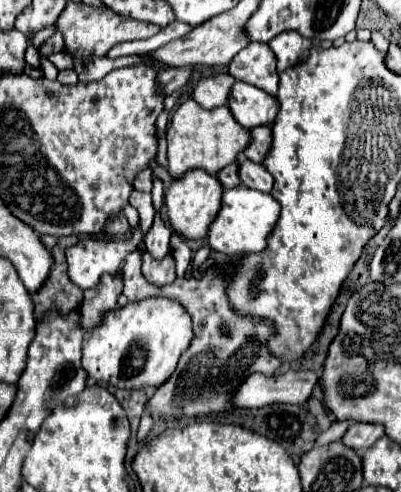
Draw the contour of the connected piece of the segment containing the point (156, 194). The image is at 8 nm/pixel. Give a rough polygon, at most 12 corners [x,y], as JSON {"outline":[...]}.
{"outline":[[154,178],[151,191],[155,211],[160,211],[164,203],[164,185]]}

